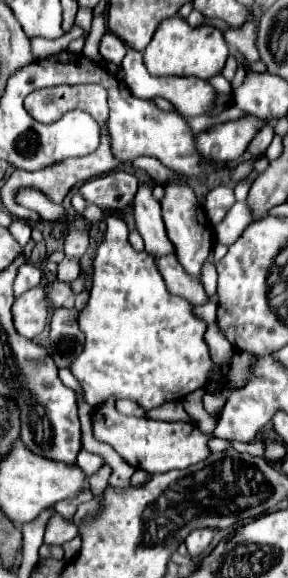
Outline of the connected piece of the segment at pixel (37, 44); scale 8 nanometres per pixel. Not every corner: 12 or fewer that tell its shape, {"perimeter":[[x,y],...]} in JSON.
{"perimeter":[[74,26],[70,32],[48,40],[32,38],[34,56],[44,58],[68,48],[84,30]]}

